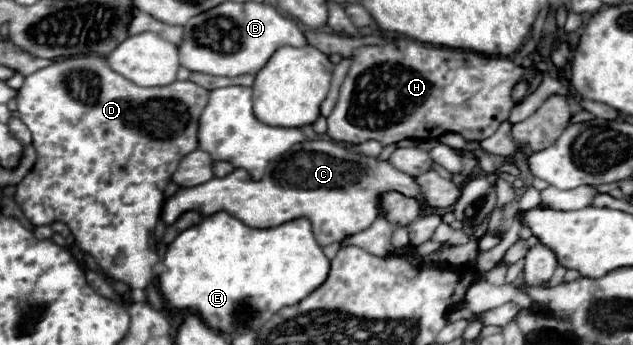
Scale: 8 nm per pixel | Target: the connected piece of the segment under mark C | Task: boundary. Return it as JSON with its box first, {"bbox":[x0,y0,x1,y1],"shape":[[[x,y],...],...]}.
{"bbox":[161,140,419,246],"shape":[[[313,140],[293,146],[287,154],[273,160],[259,182],[251,180],[249,174],[239,168],[225,178],[211,178],[201,186],[179,188],[177,194],[165,202],[161,218],[169,226],[181,214],[191,210],[201,216],[225,210],[253,228],[273,228],[293,218],[309,218],[315,240],[321,246],[327,246],[345,236],[367,230],[381,212],[379,196],[389,190],[397,190],[405,196],[419,196],[415,180],[393,168],[389,162],[355,154],[339,142]]]}

